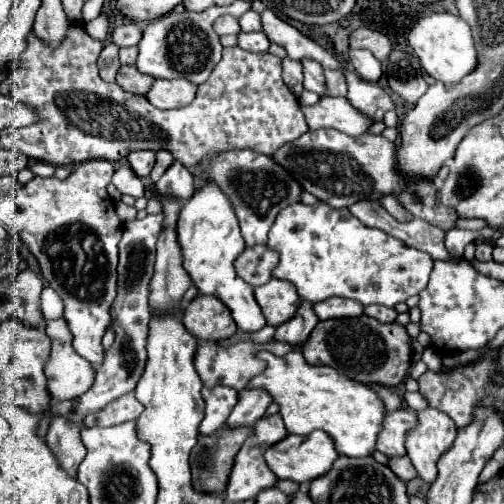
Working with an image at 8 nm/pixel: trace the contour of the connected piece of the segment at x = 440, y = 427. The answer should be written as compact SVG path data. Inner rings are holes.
M435 408L419 410L417 426L407 432L405 448L417 474L425 482L431 484L437 478L437 460L451 448L455 436L457 426L445 412L437 412Z

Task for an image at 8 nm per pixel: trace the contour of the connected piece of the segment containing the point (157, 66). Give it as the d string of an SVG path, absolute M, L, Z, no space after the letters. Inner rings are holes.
M221 6L207 8L203 12L171 12L143 28L143 38L139 42L137 68L153 78L185 78L195 84L203 84L213 66L221 60L219 36L213 30L213 20L223 14Z

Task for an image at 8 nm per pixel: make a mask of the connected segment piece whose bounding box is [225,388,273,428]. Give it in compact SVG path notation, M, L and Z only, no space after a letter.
M241 390L239 392L239 402L233 408L231 416L227 418L225 426L227 428L239 428L239 426L253 426L267 410L271 404L271 396L265 394L265 390Z

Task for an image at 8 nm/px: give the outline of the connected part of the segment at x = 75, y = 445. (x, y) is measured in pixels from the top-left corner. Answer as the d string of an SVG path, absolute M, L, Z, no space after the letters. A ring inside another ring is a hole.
M53 416L45 436L49 448L57 452L59 462L69 476L75 476L77 464L81 464L87 452L85 446L81 444L79 432L81 432L81 426L73 424L73 420L69 420L67 416Z

